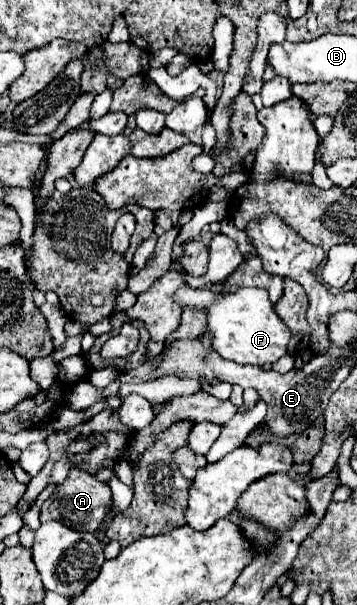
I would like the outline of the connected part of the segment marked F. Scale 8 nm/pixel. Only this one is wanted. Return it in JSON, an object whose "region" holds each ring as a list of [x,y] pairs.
{"region":[[[181,287],[175,293],[175,301],[183,307],[199,307],[209,309],[209,331],[215,335],[215,351],[241,365],[265,365],[275,363],[279,357],[289,355],[289,341],[293,337],[291,329],[283,323],[283,319],[275,313],[273,303],[265,289],[239,289],[237,293],[229,293],[227,297],[213,295],[211,291]]]}

